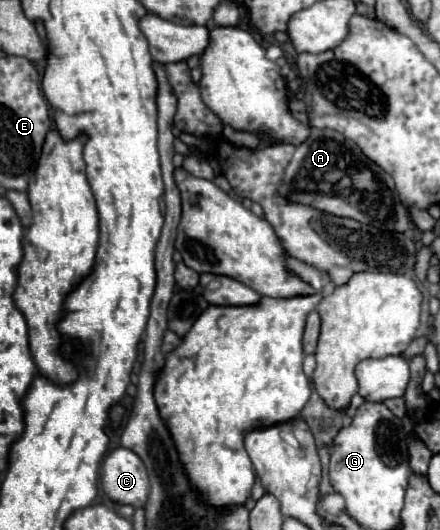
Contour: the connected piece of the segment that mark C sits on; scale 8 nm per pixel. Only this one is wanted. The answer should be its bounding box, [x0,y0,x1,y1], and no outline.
[101,447,149,509]

